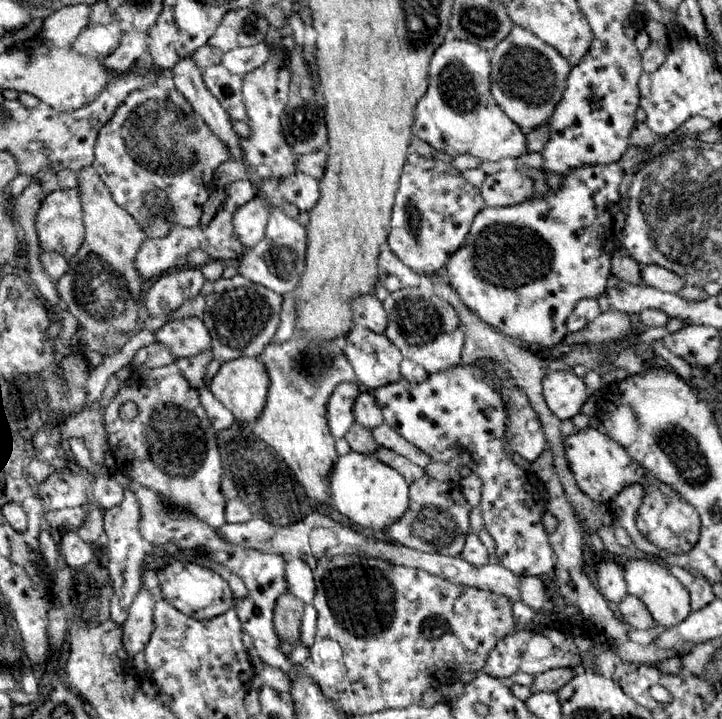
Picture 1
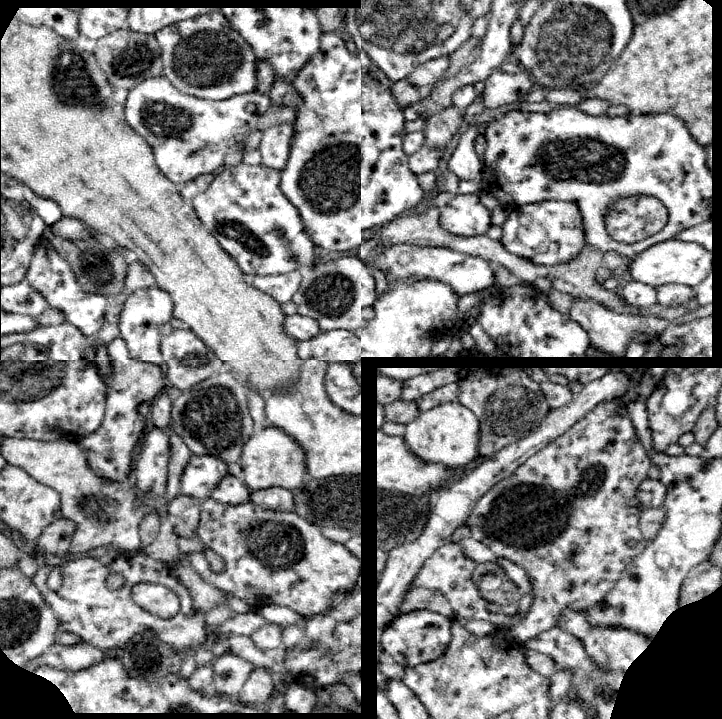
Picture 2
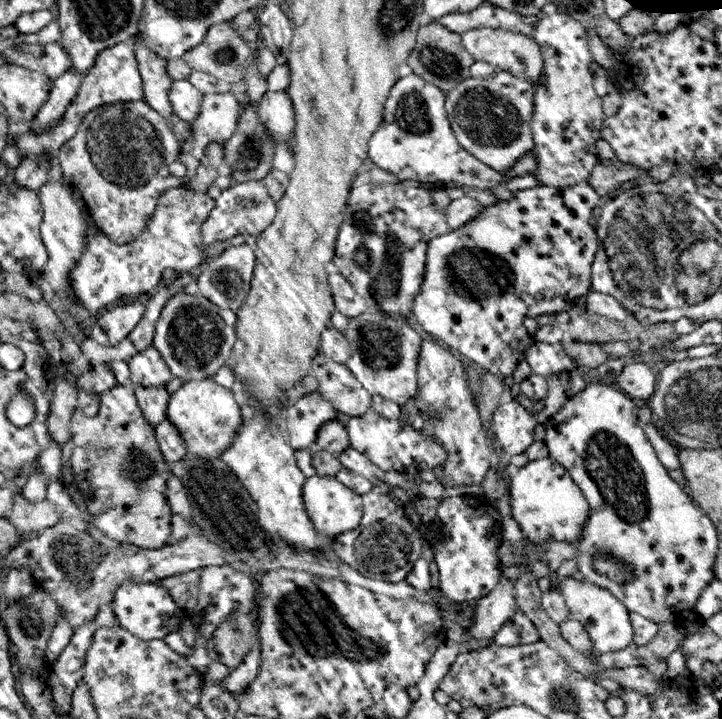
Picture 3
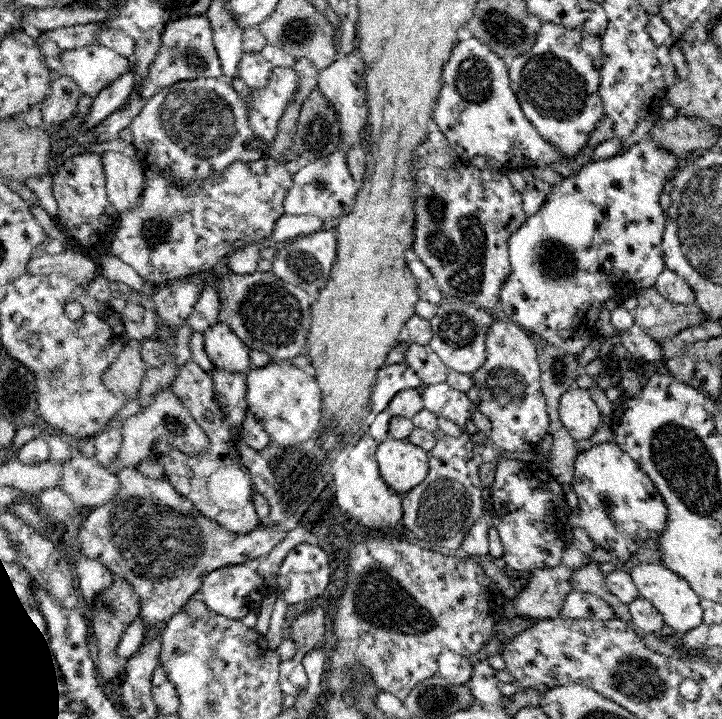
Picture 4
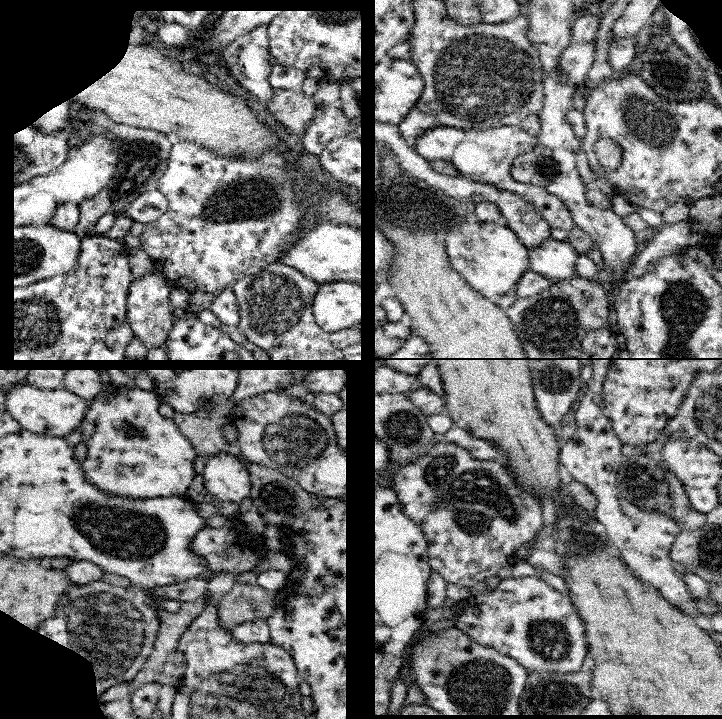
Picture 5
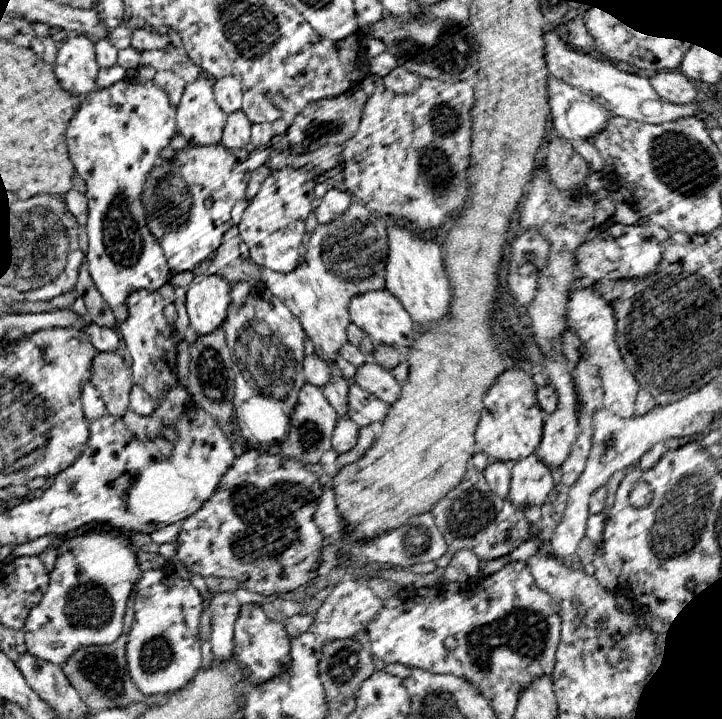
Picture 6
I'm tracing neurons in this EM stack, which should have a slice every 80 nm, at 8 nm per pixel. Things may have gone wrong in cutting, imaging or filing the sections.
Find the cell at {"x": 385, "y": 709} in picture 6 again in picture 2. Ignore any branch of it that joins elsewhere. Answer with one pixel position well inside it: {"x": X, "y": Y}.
{"x": 48, "y": 271}

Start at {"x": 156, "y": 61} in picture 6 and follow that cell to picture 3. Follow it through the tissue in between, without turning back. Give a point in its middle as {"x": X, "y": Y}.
{"x": 634, "y": 655}

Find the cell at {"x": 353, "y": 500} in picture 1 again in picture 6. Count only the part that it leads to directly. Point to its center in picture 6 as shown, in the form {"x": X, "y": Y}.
{"x": 382, "y": 316}

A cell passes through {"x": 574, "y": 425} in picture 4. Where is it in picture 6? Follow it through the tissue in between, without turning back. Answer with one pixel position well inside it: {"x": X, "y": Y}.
{"x": 207, "y": 299}

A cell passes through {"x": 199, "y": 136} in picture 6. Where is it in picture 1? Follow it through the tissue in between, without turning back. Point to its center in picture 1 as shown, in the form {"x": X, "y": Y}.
{"x": 668, "y": 601}

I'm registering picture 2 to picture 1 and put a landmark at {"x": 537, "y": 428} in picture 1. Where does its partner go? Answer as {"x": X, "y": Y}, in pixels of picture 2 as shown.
{"x": 475, "y": 257}

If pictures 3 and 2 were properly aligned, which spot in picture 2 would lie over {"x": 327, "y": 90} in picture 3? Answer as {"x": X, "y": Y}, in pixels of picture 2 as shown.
{"x": 86, "y": 175}

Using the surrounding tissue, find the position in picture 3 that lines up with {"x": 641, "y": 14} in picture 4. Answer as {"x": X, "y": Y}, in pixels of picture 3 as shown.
{"x": 576, "y": 52}

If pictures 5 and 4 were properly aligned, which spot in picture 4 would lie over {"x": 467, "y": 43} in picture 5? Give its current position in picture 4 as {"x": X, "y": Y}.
{"x": 145, "y": 578}

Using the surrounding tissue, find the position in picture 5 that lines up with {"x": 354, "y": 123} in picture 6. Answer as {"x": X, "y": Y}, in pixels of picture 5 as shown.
{"x": 163, "y": 265}

